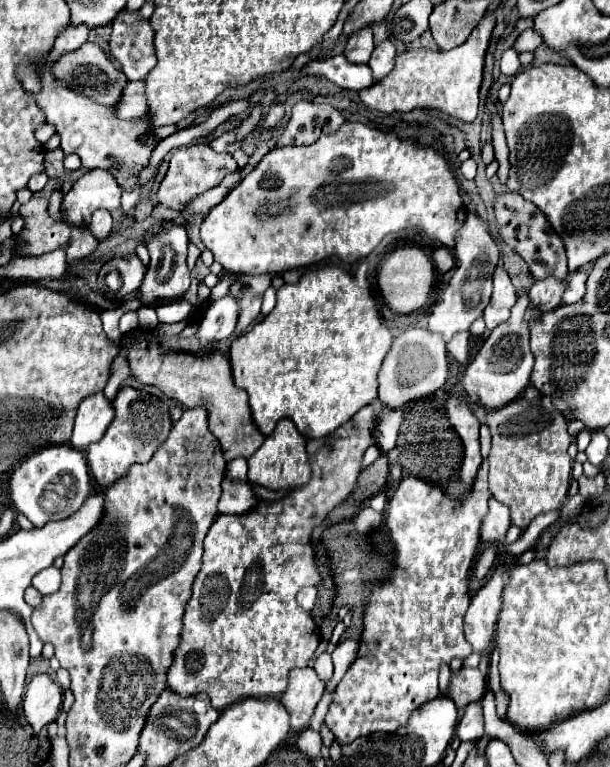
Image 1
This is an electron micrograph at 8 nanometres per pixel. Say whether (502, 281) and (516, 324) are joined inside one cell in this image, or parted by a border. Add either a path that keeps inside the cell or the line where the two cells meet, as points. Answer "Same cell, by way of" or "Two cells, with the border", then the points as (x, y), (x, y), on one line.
Two cells, with the border (487, 333), (490, 333), (497, 325), (500, 325), (509, 318), (511, 309), (517, 300), (516, 290)

